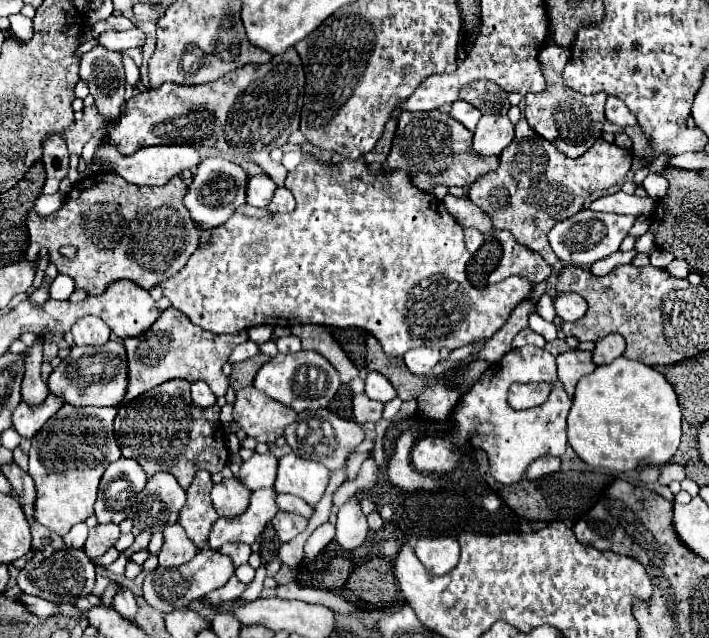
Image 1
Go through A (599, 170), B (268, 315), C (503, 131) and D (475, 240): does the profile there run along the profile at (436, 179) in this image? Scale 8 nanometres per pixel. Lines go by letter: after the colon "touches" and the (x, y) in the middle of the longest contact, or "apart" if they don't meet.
A: touches (486, 173)
B: touches (409, 177)
C: touches (478, 153)
D: apart

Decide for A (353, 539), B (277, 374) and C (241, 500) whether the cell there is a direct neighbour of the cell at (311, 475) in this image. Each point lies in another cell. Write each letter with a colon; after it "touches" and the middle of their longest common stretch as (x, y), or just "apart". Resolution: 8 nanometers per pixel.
A: apart
B: apart
C: apart

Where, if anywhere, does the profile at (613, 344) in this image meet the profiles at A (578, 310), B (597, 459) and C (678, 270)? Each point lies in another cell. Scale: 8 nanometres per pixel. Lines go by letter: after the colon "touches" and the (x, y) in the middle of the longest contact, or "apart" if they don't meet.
A: apart
B: touches (612, 361)
C: apart

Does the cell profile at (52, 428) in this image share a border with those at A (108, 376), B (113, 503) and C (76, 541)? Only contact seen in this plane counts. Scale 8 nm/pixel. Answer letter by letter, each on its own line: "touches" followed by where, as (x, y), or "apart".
A: touches (90, 405)
B: touches (99, 483)
C: touches (73, 525)

